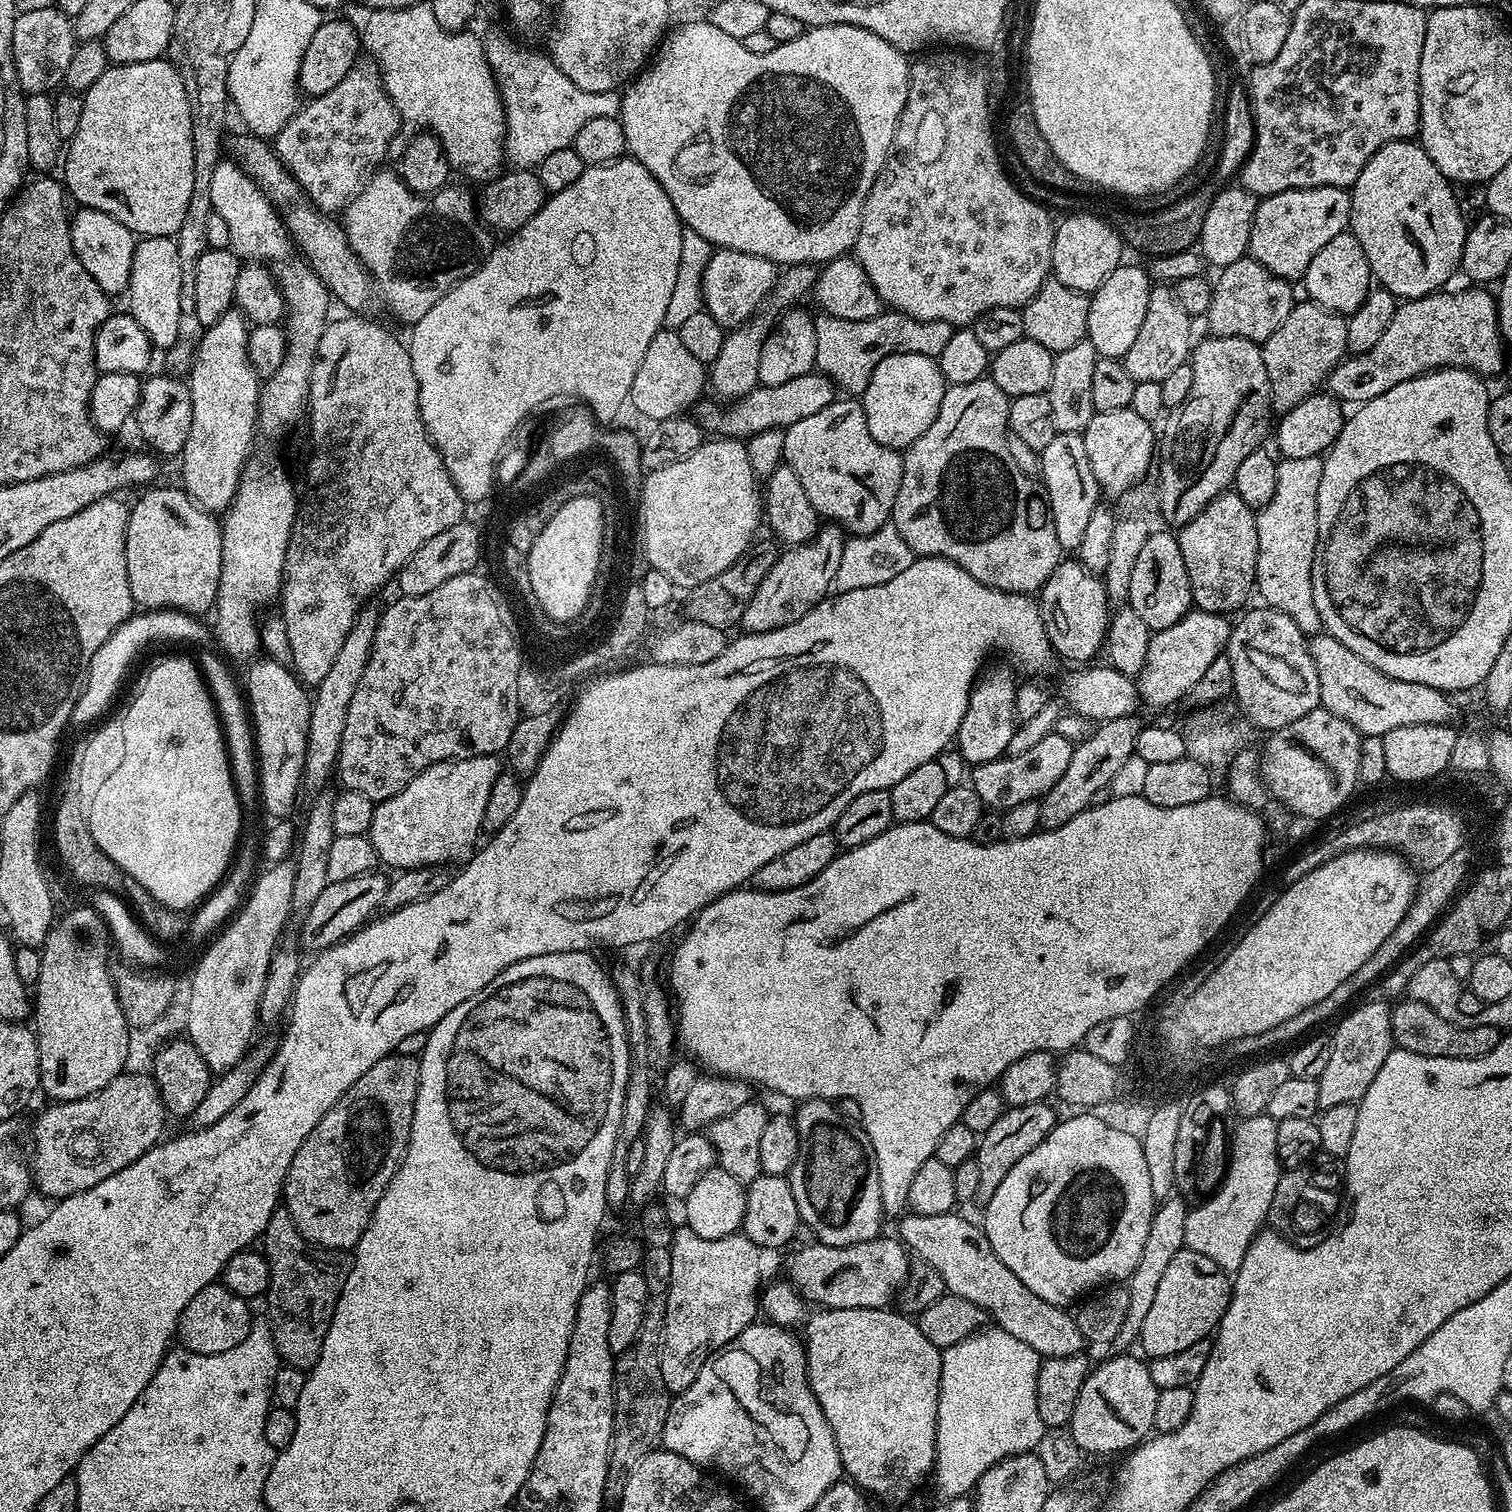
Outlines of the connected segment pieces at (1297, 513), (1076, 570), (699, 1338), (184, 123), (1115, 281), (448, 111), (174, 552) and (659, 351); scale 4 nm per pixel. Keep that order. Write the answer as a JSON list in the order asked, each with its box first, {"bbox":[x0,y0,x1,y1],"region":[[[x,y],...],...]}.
[{"bbox":[1255,458,1323,634],"region":[[[1283,458],[1277,463],[1278,482],[1274,498],[1256,512],[1258,530],[1258,562],[1256,563],[1255,591],[1265,605],[1294,618],[1306,634],[1321,631],[1318,606],[1314,606],[1312,567],[1318,542],[1318,482],[1322,482],[1323,459]]]},{"bbox":[1038,558,1110,666],"region":[[[1075,558],[1061,559],[1060,565],[1050,574],[1038,593],[1040,613],[1048,627],[1048,640],[1057,657],[1073,660],[1076,666],[1084,666],[1096,655],[1101,655],[1108,635],[1110,599],[1105,581],[1099,575],[1087,572]]]},{"bbox":[662,1226,762,1394],"region":[[[687,1226],[675,1229],[672,1238],[672,1262],[668,1301],[666,1302],[665,1336],[662,1342],[662,1379],[672,1394],[685,1392],[698,1378],[698,1370],[706,1363],[713,1352],[730,1343],[752,1325],[758,1316],[758,1293],[760,1284],[760,1256],[762,1249],[750,1242],[743,1234],[733,1234],[722,1238],[702,1238]]]},{"bbox":[62,59,194,238],"region":[[[167,59],[151,60],[150,62],[134,62],[133,64],[112,64],[102,74],[102,78],[98,78],[98,82],[94,82],[94,86],[90,86],[90,90],[83,93],[84,105],[82,106],[82,118],[78,122],[78,130],[72,139],[67,141],[66,155],[62,160],[62,168],[64,164],[64,184],[67,195],[72,196],[77,200],[77,205],[85,208],[93,208],[94,210],[102,210],[106,214],[110,214],[110,218],[118,218],[118,222],[122,222],[122,226],[129,228],[137,237],[143,238],[146,236],[170,236],[175,237],[178,226],[182,226],[182,218],[186,218],[186,210],[190,210],[190,194],[194,194],[194,134],[192,133],[192,107],[188,101],[186,94],[186,86],[182,82],[182,78],[178,74],[178,70]]]},{"bbox":[1087,262,1154,358],"region":[[[1129,262],[1121,263],[1119,268],[1102,282],[1097,292],[1090,296],[1090,314],[1088,315],[1087,340],[1094,345],[1100,356],[1123,358],[1126,350],[1130,350],[1134,338],[1138,338],[1138,330],[1142,330],[1142,322],[1146,318],[1146,306],[1150,302],[1150,294],[1154,287],[1149,273],[1135,268]]]},{"bbox":[362,2,505,173],"region":[[[417,2],[409,8],[377,8],[367,13],[368,21],[362,24],[362,44],[365,49],[372,51],[371,59],[377,69],[382,73],[382,87],[388,97],[392,99],[392,104],[400,114],[400,119],[405,125],[417,124],[417,129],[431,131],[438,137],[440,144],[444,148],[444,153],[449,165],[456,168],[473,168],[476,172],[495,173],[500,160],[505,159],[504,150],[504,101],[500,99],[500,89],[496,86],[496,75],[492,72],[492,67],[488,64],[488,53],[484,51],[484,41],[478,35],[475,36],[472,30],[461,30],[459,32],[448,32],[442,26],[438,26],[438,18],[434,18],[434,10],[431,3]]]},{"bbox":[126,486,222,614],"region":[[[152,486],[147,489],[148,492],[135,505],[131,505],[128,514],[128,529],[126,530],[126,574],[130,578],[130,594],[133,601],[141,609],[176,609],[180,612],[191,614],[203,614],[202,612],[211,613],[216,603],[218,586],[220,585],[220,575],[222,574],[222,524],[213,513],[208,512],[205,508],[199,508],[192,497],[184,491],[183,487],[176,488],[156,488]]]},{"bbox":[628,330,706,422],"region":[[[661,330],[654,334],[654,338],[650,338],[650,346],[646,346],[646,354],[638,365],[638,374],[634,374],[634,386],[630,386],[628,400],[648,422],[665,420],[691,409],[701,399],[700,391],[703,390],[704,384],[706,388],[705,365],[700,364],[698,358],[690,354],[690,350],[686,350],[686,345],[682,343],[682,338],[676,330]]]}]

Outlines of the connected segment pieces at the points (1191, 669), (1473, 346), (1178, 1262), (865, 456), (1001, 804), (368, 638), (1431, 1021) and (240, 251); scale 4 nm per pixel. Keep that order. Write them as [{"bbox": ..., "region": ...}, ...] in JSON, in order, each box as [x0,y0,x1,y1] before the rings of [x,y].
[{"bbox":[1138,612,1232,708],"region":[[[1187,612],[1174,626],[1152,632],[1150,650],[1146,650],[1146,666],[1138,677],[1138,696],[1152,708],[1168,708],[1194,690],[1194,685],[1206,674],[1210,662],[1227,649],[1232,624],[1227,615],[1218,612]]]},{"bbox":[1326,286,1506,406],"region":[[[1468,286],[1461,292],[1441,290],[1432,292],[1417,300],[1403,301],[1397,307],[1394,318],[1390,318],[1390,326],[1386,326],[1386,334],[1370,346],[1370,350],[1357,352],[1337,364],[1334,371],[1328,375],[1326,388],[1331,395],[1341,402],[1349,400],[1352,406],[1365,404],[1367,400],[1378,398],[1378,394],[1386,394],[1390,386],[1398,386],[1398,382],[1412,380],[1426,372],[1438,368],[1465,368],[1475,372],[1481,378],[1501,375],[1504,372],[1504,357],[1506,355],[1500,339],[1500,323],[1496,317],[1496,298],[1484,286]]]},{"bbox":[1138,1248,1232,1358],"region":[[[1181,1248],[1162,1273],[1158,1294],[1154,1294],[1154,1302],[1146,1313],[1146,1322],[1142,1322],[1138,1344],[1144,1347],[1143,1355],[1151,1358],[1178,1354],[1178,1350],[1190,1350],[1194,1342],[1209,1339],[1220,1327],[1220,1319],[1226,1314],[1231,1300],[1232,1280],[1229,1273],[1220,1268],[1218,1262],[1210,1262],[1206,1254]]]},{"bbox":[783,398,904,536],"region":[[[837,398],[832,401],[830,406],[826,406],[826,410],[818,410],[818,414],[813,414],[811,418],[802,418],[802,422],[794,422],[794,426],[783,429],[784,434],[784,459],[783,463],[788,464],[794,470],[794,474],[798,474],[798,478],[802,481],[802,487],[806,490],[806,495],[810,497],[810,502],[814,506],[814,510],[825,521],[840,525],[845,533],[854,536],[865,536],[866,534],[874,534],[874,530],[878,530],[884,524],[889,523],[892,519],[892,507],[894,506],[894,498],[898,494],[898,486],[902,486],[902,470],[904,469],[903,455],[895,448],[887,448],[878,442],[874,442],[874,434],[870,434],[870,426],[866,426],[866,414],[864,413],[863,403],[856,398]]]},{"bbox":[970,731,1073,810],"region":[[[1053,731],[1024,754],[1005,754],[999,760],[975,765],[970,772],[970,787],[979,794],[980,801],[992,810],[1003,810],[1019,806],[1021,802],[1040,800],[1052,789],[1054,782],[1058,782],[1058,778],[1066,774],[1073,747],[1071,741]]]},{"bbox":[304,602,381,790],"region":[[[372,602],[365,603],[360,613],[354,618],[354,626],[350,634],[346,634],[346,642],[330,662],[330,671],[320,684],[315,685],[314,695],[311,697],[312,713],[308,727],[308,741],[306,742],[306,766],[304,767],[304,784],[307,787],[320,790],[325,787],[328,775],[333,775],[340,758],[340,743],[342,730],[346,730],[346,714],[350,710],[350,698],[354,698],[354,690],[364,673],[366,662],[374,646],[374,634],[378,630],[381,609],[375,608]]]},{"bbox":[1392,998,1502,1058],"region":[[[1404,998],[1400,1005],[1392,1008],[1392,1039],[1396,1048],[1405,1048],[1414,1054],[1437,1056],[1438,1058],[1478,1058],[1488,1056],[1494,1046],[1498,1046],[1502,1032],[1494,1026],[1486,1026],[1479,1022],[1469,1023],[1467,1028],[1446,1022],[1446,1018],[1438,1018],[1430,1006],[1422,1006],[1422,1002]]]},{"bbox":[210,159,290,264],"region":[[[221,159],[220,165],[214,170],[214,179],[210,185],[210,202],[212,211],[218,214],[218,218],[224,219],[226,227],[230,229],[230,248],[241,261],[273,260],[274,263],[280,264],[287,258],[290,237],[284,221],[280,219],[280,213],[235,159]]]}]

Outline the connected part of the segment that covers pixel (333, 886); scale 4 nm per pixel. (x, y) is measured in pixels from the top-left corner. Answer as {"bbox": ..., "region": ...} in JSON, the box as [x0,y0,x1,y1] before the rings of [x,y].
{"bbox":[299,870,388,954],"region":[[[373,870],[358,878],[346,878],[346,882],[329,882],[326,890],[322,890],[322,894],[318,894],[316,901],[303,913],[299,947],[309,948],[312,954],[319,954],[352,935],[356,929],[363,928],[377,913],[376,907],[379,909],[383,905],[388,881],[387,875],[383,876],[380,870]]]}

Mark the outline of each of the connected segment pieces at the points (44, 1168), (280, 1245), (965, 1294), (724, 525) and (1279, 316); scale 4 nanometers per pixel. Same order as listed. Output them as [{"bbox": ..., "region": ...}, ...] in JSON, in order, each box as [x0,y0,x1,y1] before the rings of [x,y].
[{"bbox":[30,1071,166,1198],"region":[[[125,1071],[94,1096],[52,1102],[47,1106],[49,1108],[36,1120],[36,1161],[31,1161],[30,1171],[35,1187],[48,1196],[56,1196],[52,1198],[73,1196],[82,1190],[90,1190],[90,1186],[98,1186],[98,1182],[110,1178],[110,1174],[118,1174],[118,1170],[142,1158],[142,1154],[161,1143],[165,1135],[166,1113],[160,1088],[151,1075],[145,1073],[143,1076],[140,1072]]]},{"bbox":[262,1206,352,1370],"region":[[[283,1206],[277,1207],[270,1222],[266,1222],[262,1251],[270,1266],[266,1320],[272,1325],[276,1353],[287,1367],[311,1370],[316,1365],[340,1292],[352,1268],[349,1253],[309,1244]]]},{"bbox":[899,1212,1086,1358],"region":[[[952,1212],[933,1216],[905,1215],[899,1221],[899,1223],[901,1222],[899,1239],[915,1259],[924,1260],[930,1266],[934,1266],[934,1270],[938,1270],[938,1274],[942,1274],[944,1287],[951,1295],[966,1298],[966,1302],[974,1302],[974,1306],[981,1308],[985,1317],[990,1318],[995,1327],[1002,1329],[1006,1334],[1014,1334],[1014,1338],[1018,1338],[1018,1342],[1026,1342],[1026,1346],[1030,1346],[1041,1358],[1081,1355],[1085,1351],[1086,1341],[1078,1328],[1075,1315],[1071,1311],[1068,1313],[1068,1310],[1059,1304],[1046,1302],[1046,1298],[1038,1298],[1038,1294],[1034,1294],[1034,1290],[1026,1290],[1026,1285],[1008,1269],[1006,1262],[1002,1262],[1002,1258],[998,1258],[998,1254],[994,1254],[994,1246],[990,1246],[983,1227],[979,1223],[971,1224],[970,1221],[963,1220],[962,1217],[956,1215]]]},{"bbox":[638,438,762,590],"region":[[[712,438],[700,444],[694,454],[651,469],[643,477],[639,491],[638,515],[646,522],[643,534],[645,558],[651,567],[673,580],[677,589],[687,590],[706,582],[706,578],[722,574],[722,570],[747,553],[744,551],[748,543],[749,548],[753,543],[756,527],[762,524],[762,492],[750,466],[747,443],[740,438]]]},{"bbox":[1206,258,1294,342],"region":[[[1251,258],[1239,260],[1219,269],[1217,276],[1220,277],[1212,284],[1212,297],[1206,313],[1209,333],[1212,336],[1233,336],[1263,342],[1266,338],[1270,338],[1270,334],[1274,334],[1274,330],[1278,330],[1282,322],[1286,321],[1294,305],[1293,285],[1283,280],[1281,276],[1275,276],[1270,270],[1266,270],[1266,266],[1262,266],[1257,260]]]}]

